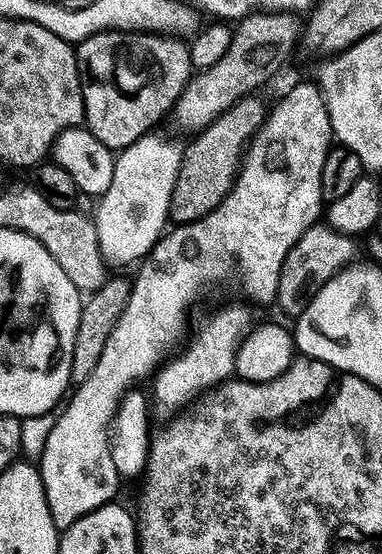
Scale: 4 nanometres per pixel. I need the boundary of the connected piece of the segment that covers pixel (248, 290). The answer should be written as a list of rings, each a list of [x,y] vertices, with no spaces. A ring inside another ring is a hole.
[[[308,81],[294,86],[273,109],[271,106],[264,125],[256,132],[245,152],[240,174],[236,176],[226,199],[222,199],[222,203],[218,203],[210,215],[191,221],[189,225],[169,228],[139,262],[136,270],[140,270],[131,280],[129,302],[106,339],[93,373],[71,390],[67,398],[68,406],[56,413],[54,428],[50,430],[50,435],[46,435],[46,447],[40,456],[38,468],[46,503],[57,530],[68,529],[75,521],[82,519],[82,515],[117,500],[116,492],[120,489],[122,478],[110,455],[112,420],[116,418],[120,400],[128,390],[144,383],[140,381],[147,382],[164,364],[169,356],[168,349],[175,350],[185,340],[189,332],[188,308],[199,299],[200,292],[207,285],[216,285],[219,281],[237,281],[253,306],[271,306],[278,291],[278,275],[282,275],[282,263],[286,255],[290,255],[290,247],[302,239],[311,225],[321,220],[326,209],[322,195],[322,163],[326,163],[326,155],[333,148],[334,138],[320,86]]]

